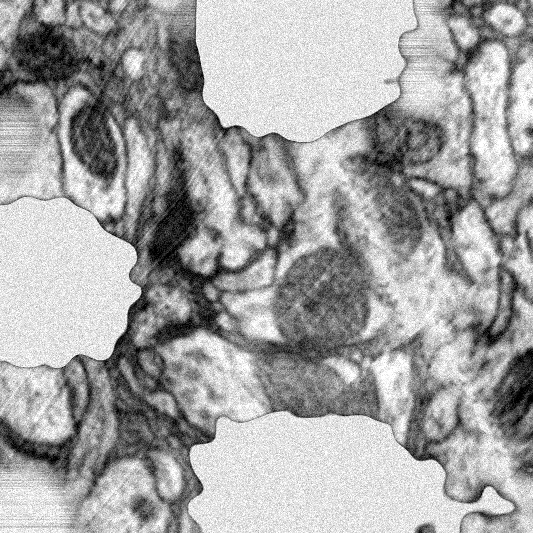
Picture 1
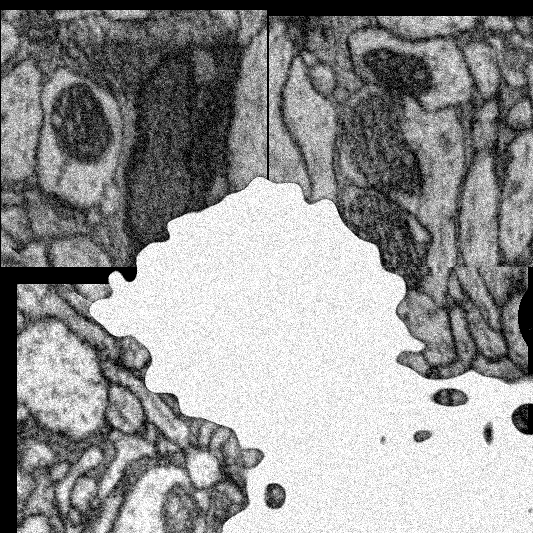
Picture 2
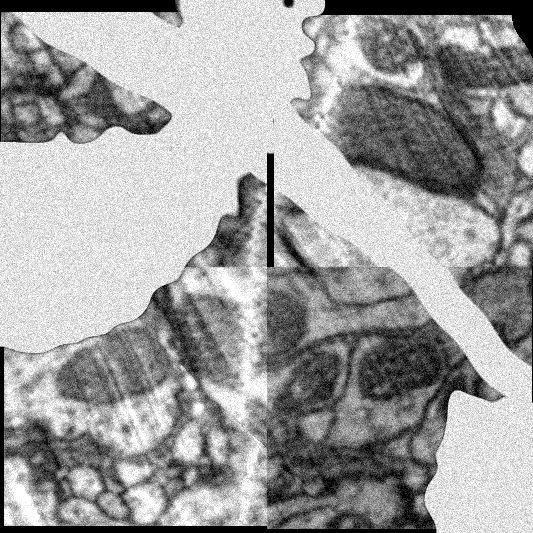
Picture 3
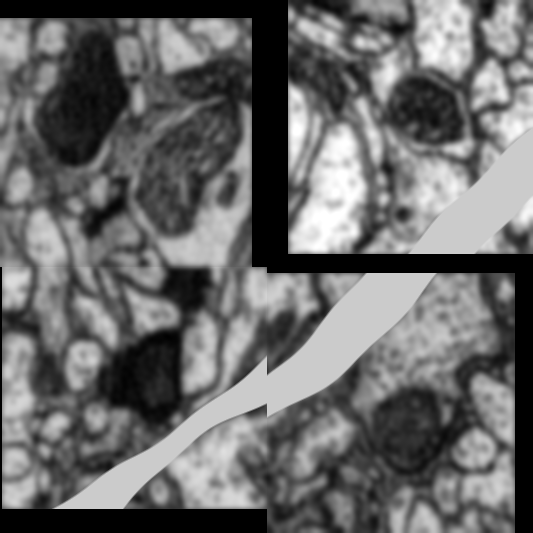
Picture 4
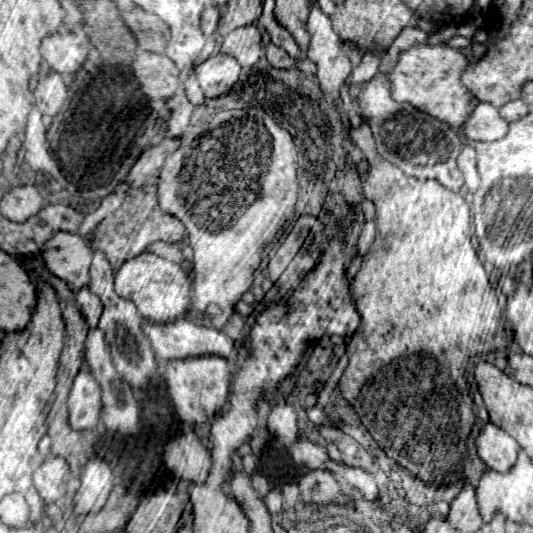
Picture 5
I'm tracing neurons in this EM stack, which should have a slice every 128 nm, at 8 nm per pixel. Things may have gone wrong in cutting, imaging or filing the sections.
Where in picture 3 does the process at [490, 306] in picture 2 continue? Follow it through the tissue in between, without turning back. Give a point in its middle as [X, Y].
[276, 512]

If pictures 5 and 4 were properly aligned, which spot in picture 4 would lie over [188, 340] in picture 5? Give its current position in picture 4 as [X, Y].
[189, 326]

